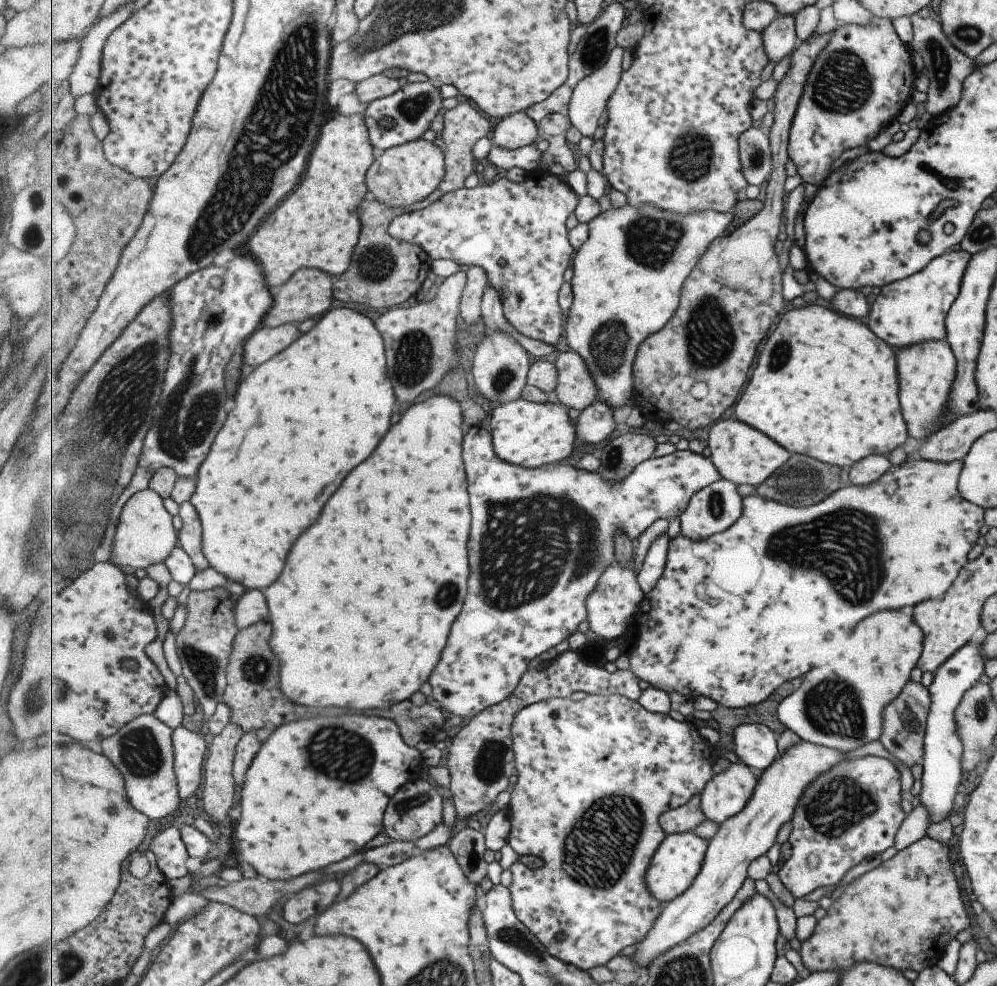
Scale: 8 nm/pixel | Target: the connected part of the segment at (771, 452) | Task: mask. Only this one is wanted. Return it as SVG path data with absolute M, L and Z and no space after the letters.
M729 418L716 422L708 432L708 448L710 457L723 475L723 479L739 484L751 484L756 489L772 477L791 457L781 443L777 443L769 435L757 428L737 419Z

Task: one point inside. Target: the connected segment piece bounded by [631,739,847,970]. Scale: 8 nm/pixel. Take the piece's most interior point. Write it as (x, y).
(750, 834)

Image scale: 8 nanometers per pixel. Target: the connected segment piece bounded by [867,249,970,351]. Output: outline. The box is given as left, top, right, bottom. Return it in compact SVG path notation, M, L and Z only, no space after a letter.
M963 249L944 252L932 258L919 272L883 285L870 303L867 315L869 330L885 341L893 351L925 341L944 338L944 318L953 304L970 254Z

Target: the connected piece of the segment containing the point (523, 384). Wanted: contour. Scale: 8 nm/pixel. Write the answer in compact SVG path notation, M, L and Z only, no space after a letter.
M486 329L482 341L476 346L472 358L472 376L478 392L493 402L500 404L519 401L528 384L528 372L531 368L529 351L508 332Z

